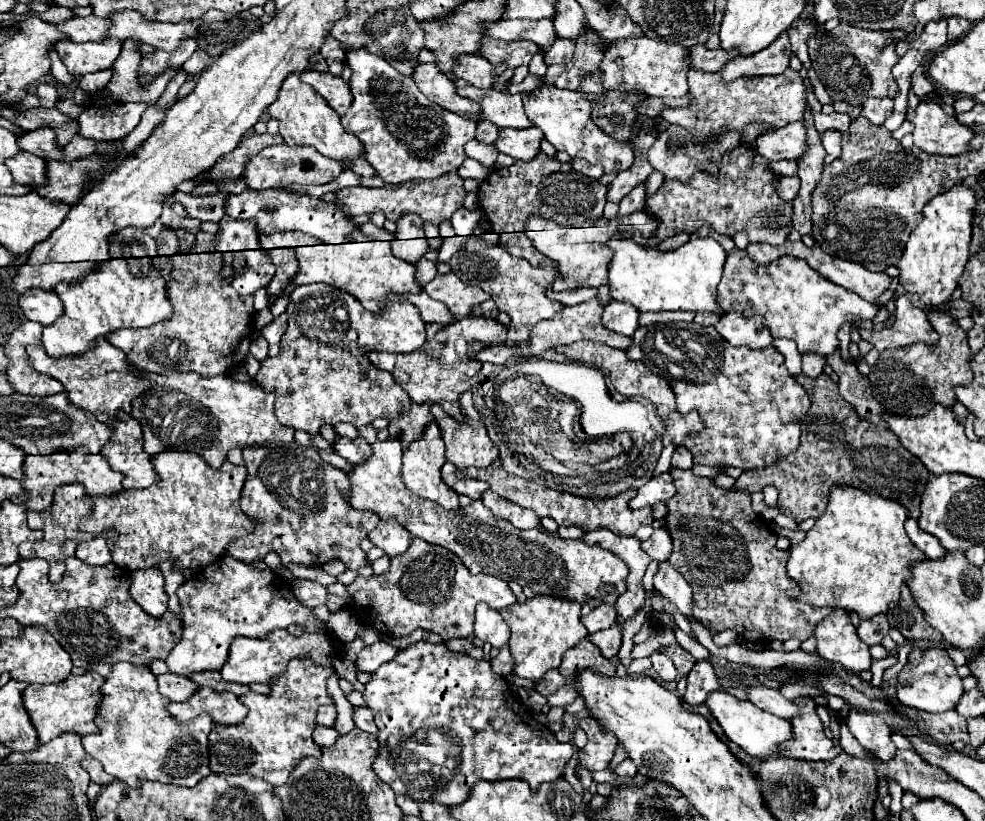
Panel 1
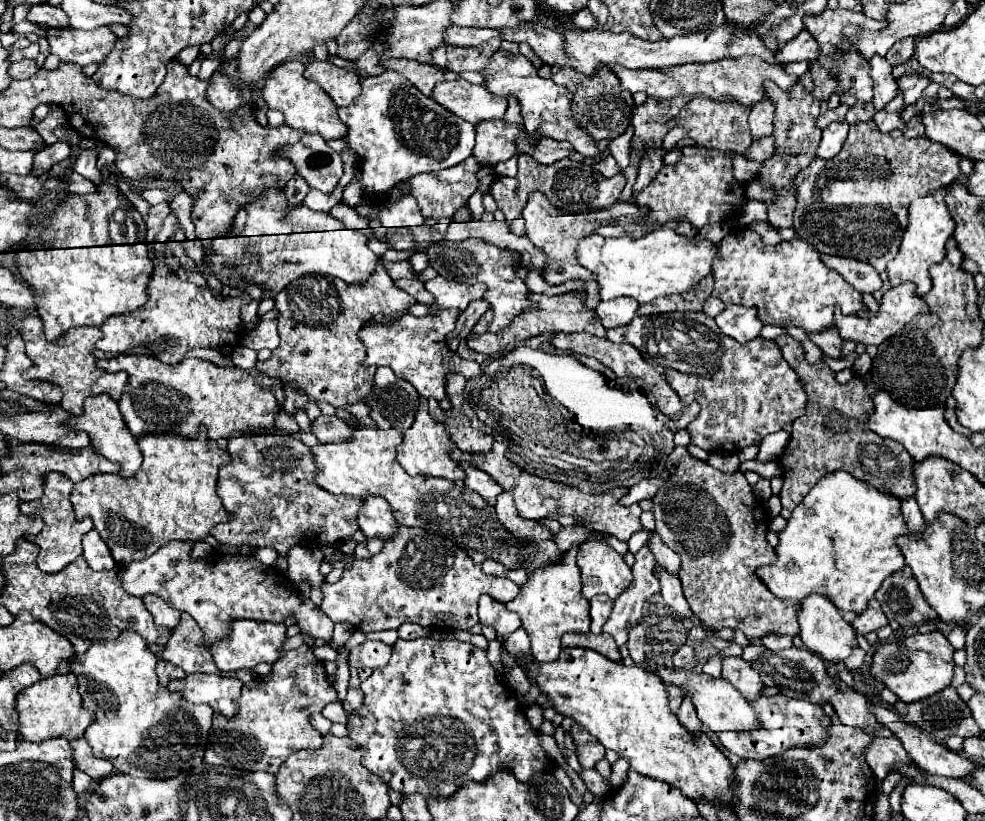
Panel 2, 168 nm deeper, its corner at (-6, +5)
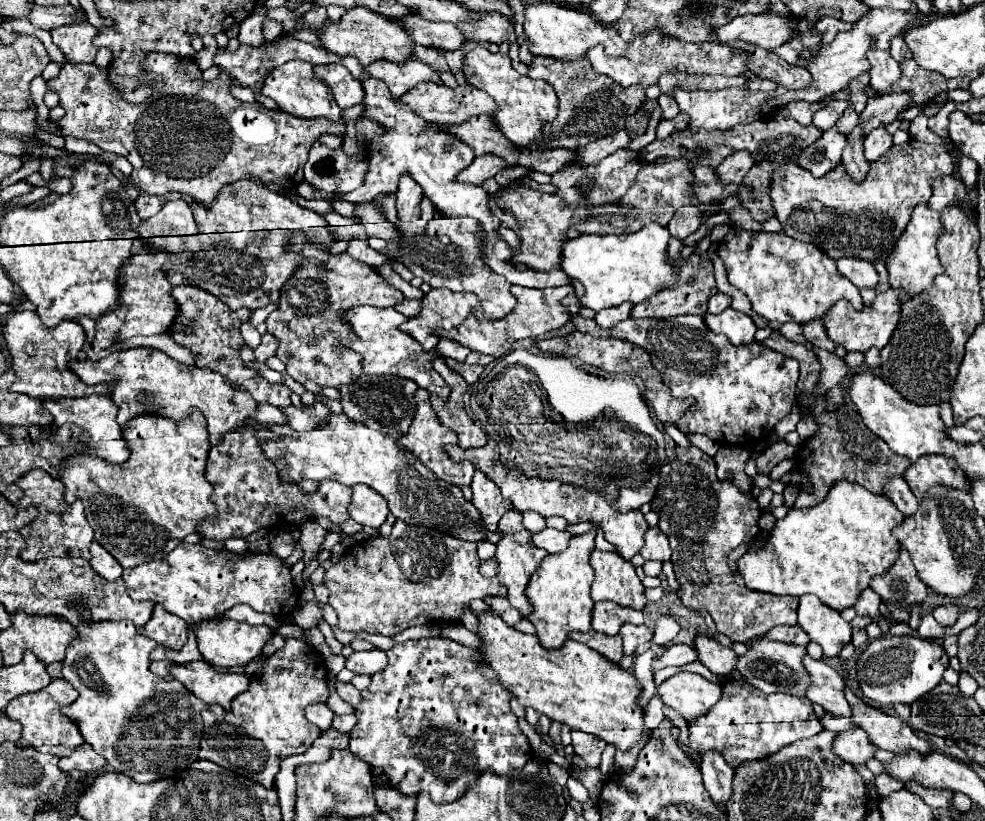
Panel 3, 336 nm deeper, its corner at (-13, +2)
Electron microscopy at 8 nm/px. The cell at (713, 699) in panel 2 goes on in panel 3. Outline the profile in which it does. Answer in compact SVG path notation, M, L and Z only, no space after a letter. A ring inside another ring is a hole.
M682 671L660 683L656 693L664 705L678 711L684 719L694 719L696 715L710 711L712 705L720 699L720 685L696 673Z

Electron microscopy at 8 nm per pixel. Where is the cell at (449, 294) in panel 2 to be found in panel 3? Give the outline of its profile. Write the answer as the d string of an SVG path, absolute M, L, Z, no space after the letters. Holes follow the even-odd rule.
M432 289L424 299L420 313L410 317L400 329L420 343L438 327L456 327L460 325L478 305L476 295L472 293L452 293L448 289Z

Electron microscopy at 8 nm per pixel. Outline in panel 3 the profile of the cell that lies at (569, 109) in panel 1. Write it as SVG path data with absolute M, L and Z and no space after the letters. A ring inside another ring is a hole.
M480 45L464 55L462 73L468 85L488 93L496 101L498 107L494 113L490 113L490 117L510 143L518 147L540 143L540 125L552 121L556 117L556 107L558 107L556 93L546 81L534 81L528 75L520 75L518 71L514 71L508 55L490 53Z

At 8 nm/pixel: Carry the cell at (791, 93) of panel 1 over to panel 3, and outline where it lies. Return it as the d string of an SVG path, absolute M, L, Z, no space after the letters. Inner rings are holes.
M660 29L646 31L636 35L622 57L606 55L602 45L596 45L586 51L586 59L592 63L594 71L612 77L622 87L630 85L654 85L662 71L690 71L690 73L706 73L706 75L742 75L746 71L746 59L740 53L732 53L728 45L718 43L684 43L672 35L662 33Z

